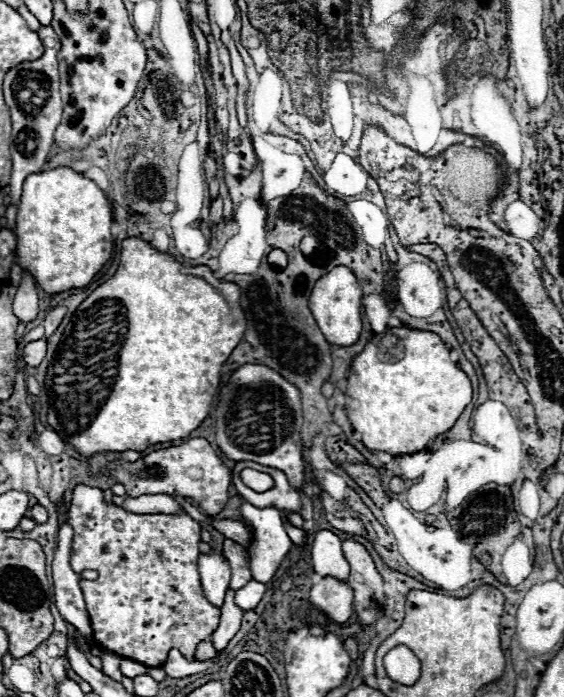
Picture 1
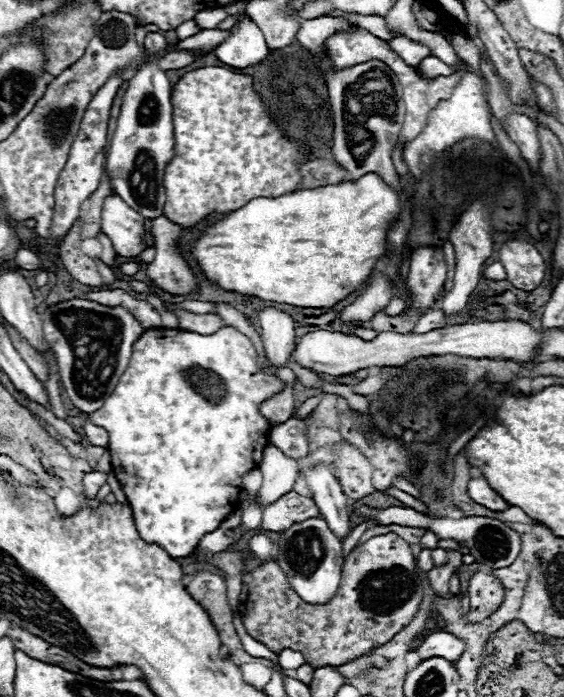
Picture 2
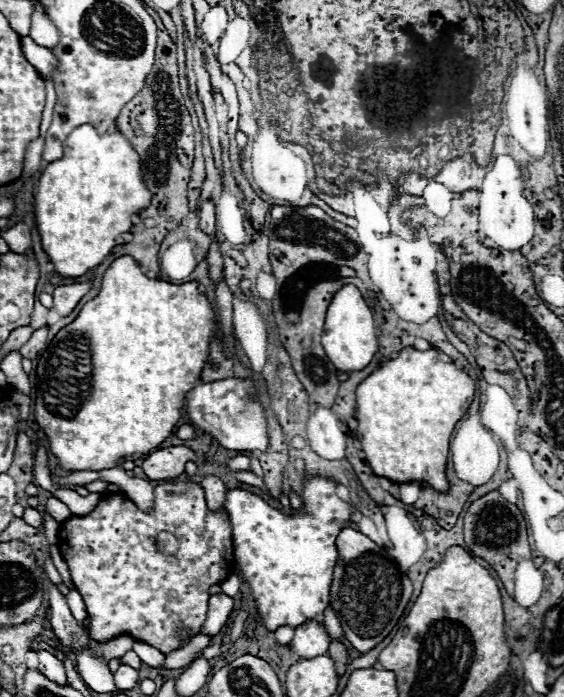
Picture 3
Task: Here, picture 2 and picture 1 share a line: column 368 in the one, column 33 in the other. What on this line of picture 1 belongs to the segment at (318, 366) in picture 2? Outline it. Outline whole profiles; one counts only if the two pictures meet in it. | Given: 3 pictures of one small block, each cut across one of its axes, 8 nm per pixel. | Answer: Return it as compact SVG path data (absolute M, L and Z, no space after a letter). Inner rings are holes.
M40 338L40 340L34 340L34 342L26 344L22 360L26 362L26 366L38 366L44 356L46 356L46 340Z

